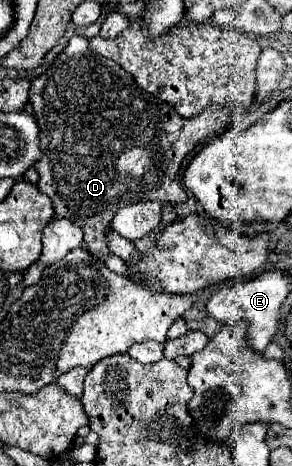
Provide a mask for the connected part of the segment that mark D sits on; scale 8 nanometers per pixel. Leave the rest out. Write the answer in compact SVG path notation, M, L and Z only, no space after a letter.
M72 36L70 42L66 44L66 48L56 56L56 60L52 62L52 66L46 68L44 74L40 74L38 78L32 80L32 92L30 92L30 104L32 104L32 110L34 110L34 116L40 124L40 150L42 150L42 160L36 164L38 172L40 172L40 192L42 194L48 194L48 198L52 200L54 204L54 210L56 210L56 216L58 218L66 218L70 222L74 222L76 226L82 228L84 232L84 248L96 258L96 260L106 260L110 256L110 248L108 248L108 240L106 240L106 234L112 230L112 218L116 216L116 212L122 208L122 206L128 206L128 204L136 204L136 202L146 202L146 200L160 200L160 202L170 202L170 204L178 204L178 202L186 202L188 196L186 192L182 190L180 182L178 182L178 172L180 172L180 164L184 160L184 156L200 142L204 140L206 136L210 134L216 134L220 132L222 128L230 126L236 118L244 118L248 110L238 110L238 108L208 108L204 112L200 112L198 116L192 116L192 118L180 118L180 114L176 114L176 110L158 100L156 96L148 94L146 90L142 90L134 78L124 72L122 66L118 66L114 60L108 60L100 54L96 54L90 44L88 44L88 38L84 36Z

